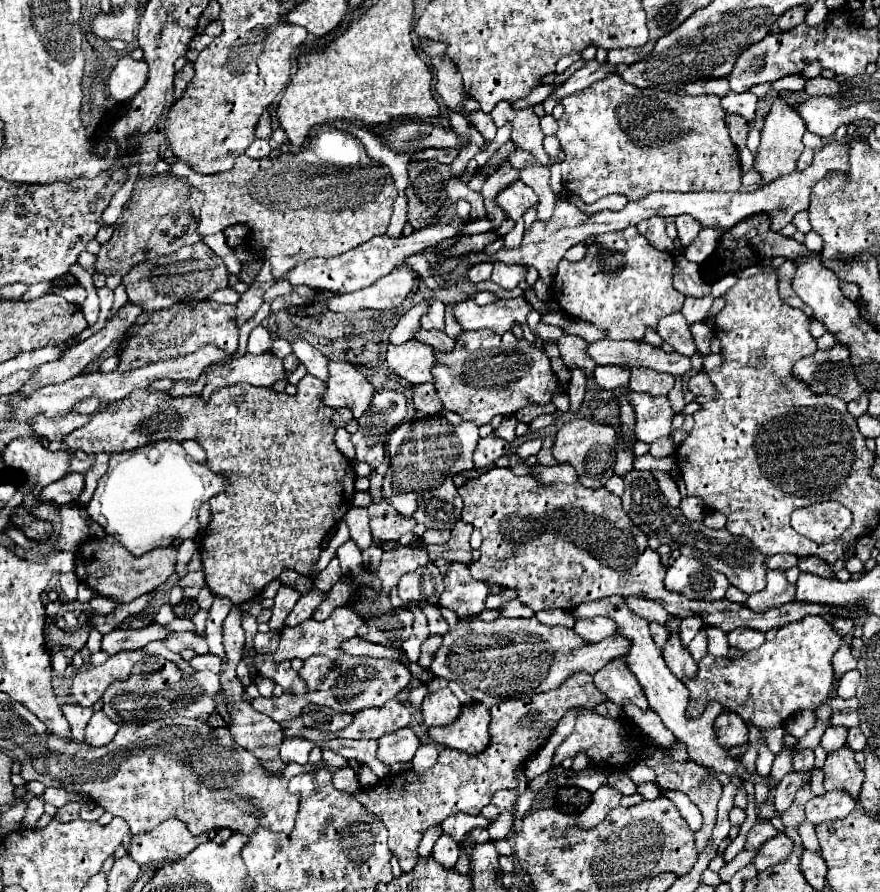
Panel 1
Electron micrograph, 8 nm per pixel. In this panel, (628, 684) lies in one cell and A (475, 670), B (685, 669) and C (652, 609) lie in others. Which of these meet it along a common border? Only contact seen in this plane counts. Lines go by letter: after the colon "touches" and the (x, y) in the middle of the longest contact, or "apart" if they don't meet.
A: touches (608, 662)
B: apart
C: apart

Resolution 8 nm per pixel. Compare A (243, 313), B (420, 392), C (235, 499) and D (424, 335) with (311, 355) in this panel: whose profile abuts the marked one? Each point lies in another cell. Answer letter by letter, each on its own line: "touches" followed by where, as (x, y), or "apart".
A: apart
B: apart
C: touches (315, 376)
D: apart

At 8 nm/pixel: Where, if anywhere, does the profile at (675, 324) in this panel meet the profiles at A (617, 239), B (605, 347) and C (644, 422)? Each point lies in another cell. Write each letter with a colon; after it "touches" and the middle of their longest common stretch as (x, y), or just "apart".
A: touches (666, 315)
B: touches (681, 354)
C: apart

